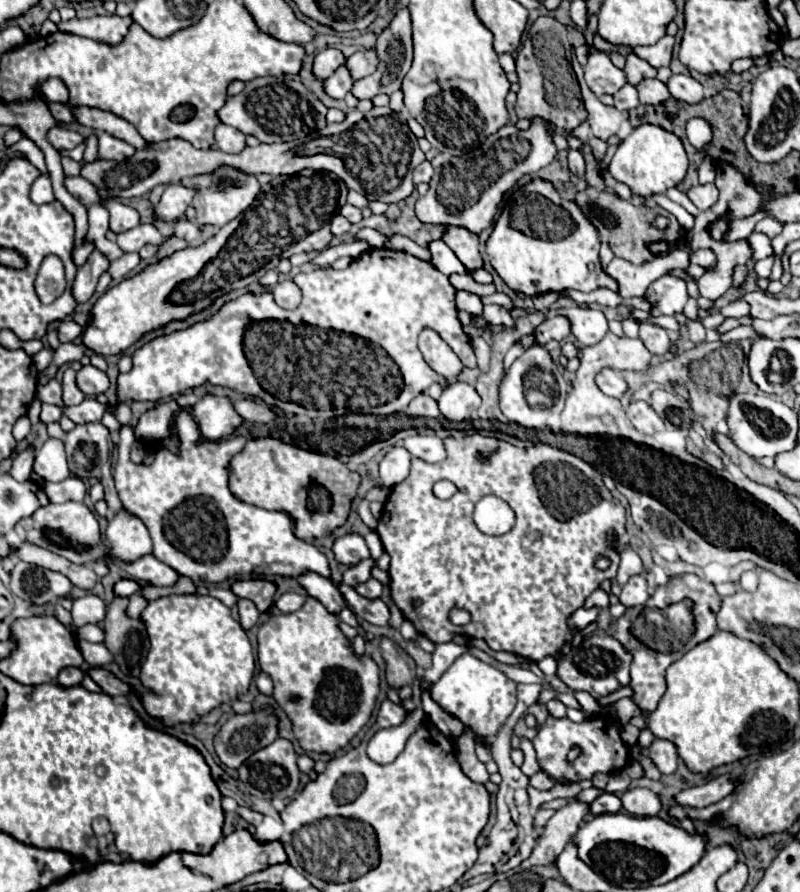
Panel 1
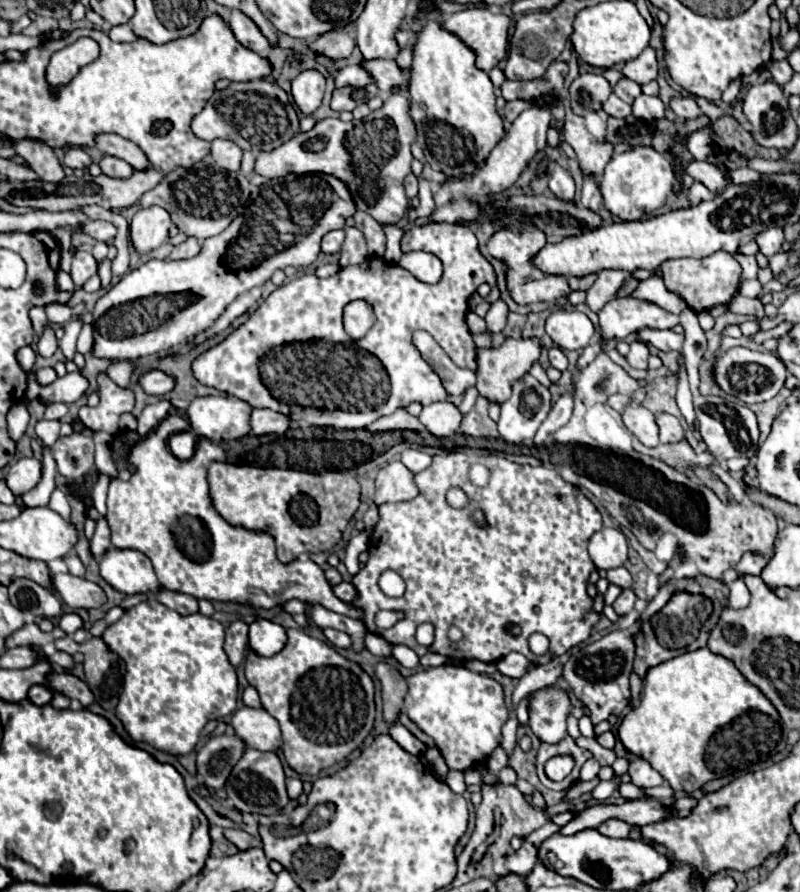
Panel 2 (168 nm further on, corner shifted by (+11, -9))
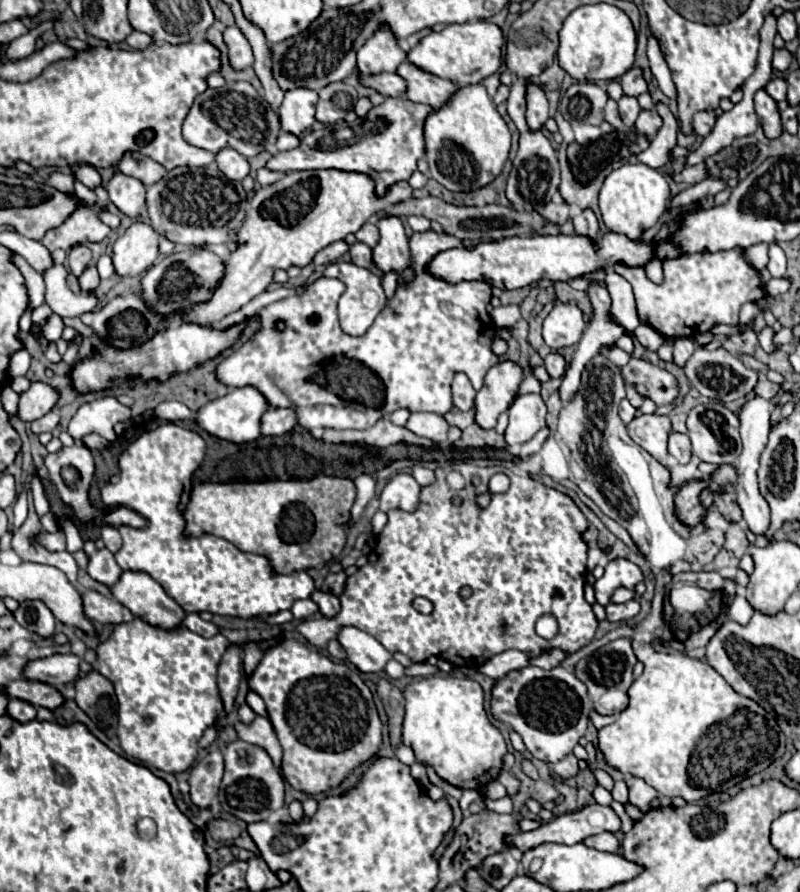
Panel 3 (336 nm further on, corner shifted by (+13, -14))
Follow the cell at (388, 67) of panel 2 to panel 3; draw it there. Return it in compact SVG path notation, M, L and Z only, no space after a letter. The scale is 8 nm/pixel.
M404 62L398 68L398 74L406 80L408 90L406 90L406 98L414 100L414 102L422 102L422 104L430 104L434 108L442 108L446 106L446 102L450 102L452 94L460 88L458 84L450 82L450 80L442 80L434 74L426 74L422 70L418 70L416 66L412 66L410 62Z

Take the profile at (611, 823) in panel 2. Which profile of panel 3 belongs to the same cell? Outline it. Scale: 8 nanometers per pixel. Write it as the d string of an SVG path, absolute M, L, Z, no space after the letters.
M602 832L602 834L590 836L584 840L584 844L590 848L596 848L596 850L602 850L602 852L616 852L620 848L620 844L612 832Z

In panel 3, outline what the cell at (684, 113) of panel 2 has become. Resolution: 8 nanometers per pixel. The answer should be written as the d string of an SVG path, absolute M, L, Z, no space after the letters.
M698 112L694 114L694 132L700 136L708 136L714 128L716 114L714 112Z

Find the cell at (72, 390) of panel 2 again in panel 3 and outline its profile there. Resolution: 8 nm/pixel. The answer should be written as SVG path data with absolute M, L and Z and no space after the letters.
M32 382L26 392L20 394L18 400L18 418L22 422L34 422L42 418L58 400L58 392L42 382Z

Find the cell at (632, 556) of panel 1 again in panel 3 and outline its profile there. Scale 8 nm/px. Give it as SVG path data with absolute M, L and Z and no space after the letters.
M614 558L606 564L604 568L604 576L600 580L596 580L594 584L594 592L596 592L596 602L606 606L614 594L616 588L624 586L624 588L630 588L634 590L634 586L642 580L642 570L626 560L626 558Z

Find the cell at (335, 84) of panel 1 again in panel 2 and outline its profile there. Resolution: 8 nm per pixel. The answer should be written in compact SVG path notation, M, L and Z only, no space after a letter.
M348 65L344 69L340 69L334 77L334 85L336 89L342 89L342 87L366 87L368 83L372 83L370 75L364 71L362 65Z

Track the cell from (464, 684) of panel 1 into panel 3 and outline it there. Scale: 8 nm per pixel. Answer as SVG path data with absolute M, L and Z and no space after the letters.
M437 673L418 678L404 690L404 746L412 748L420 764L432 766L436 774L458 788L480 788L496 780L502 758L508 752L498 728L488 722L484 694L478 682L468 677Z

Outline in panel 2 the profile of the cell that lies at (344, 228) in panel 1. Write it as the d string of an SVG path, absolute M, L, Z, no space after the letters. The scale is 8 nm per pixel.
M336 229L336 231L330 231L322 237L322 251L324 253L336 253L340 249L344 241L344 231L342 229Z

